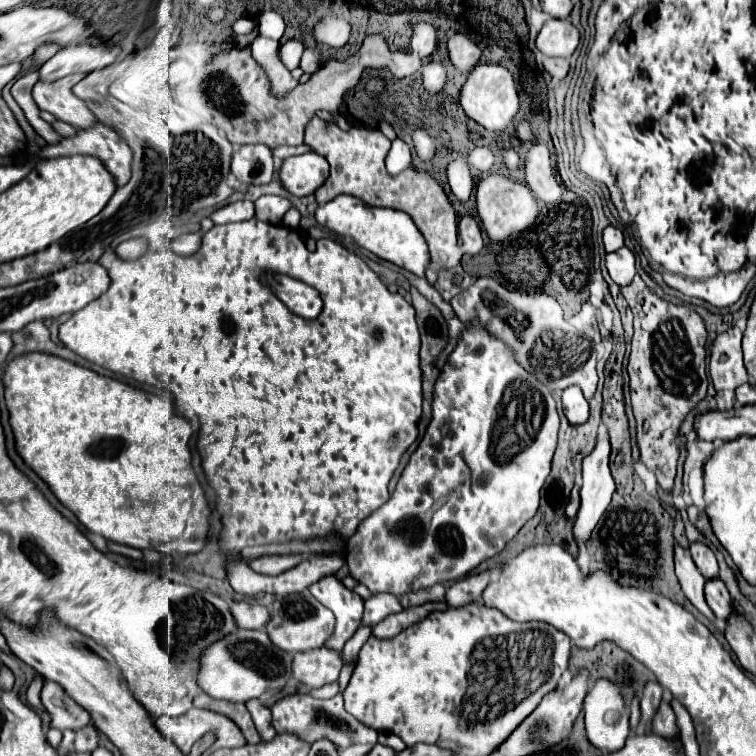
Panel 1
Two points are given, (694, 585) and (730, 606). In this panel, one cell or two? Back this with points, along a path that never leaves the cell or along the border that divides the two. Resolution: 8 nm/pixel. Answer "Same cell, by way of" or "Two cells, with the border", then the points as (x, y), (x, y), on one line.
Two cells, with the border (707, 581), (704, 588), (705, 599), (708, 603), (708, 606), (712, 609), (713, 615), (716, 615), (717, 621), (719, 621), (719, 623)

